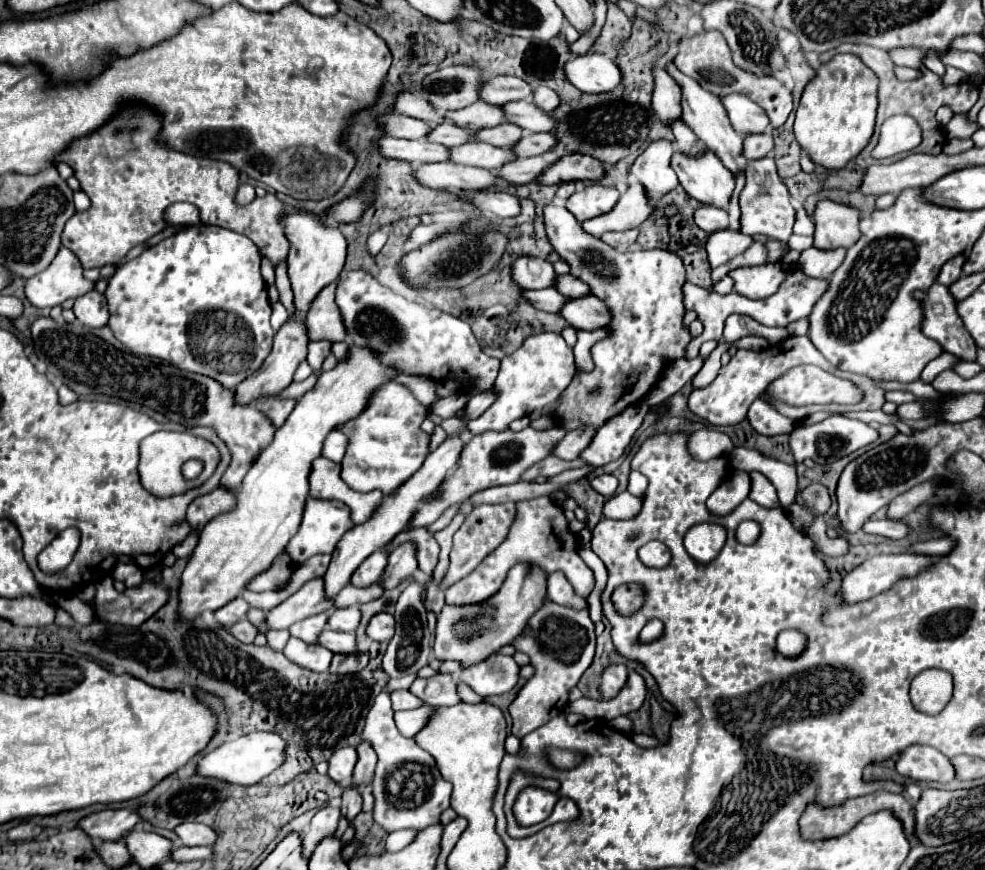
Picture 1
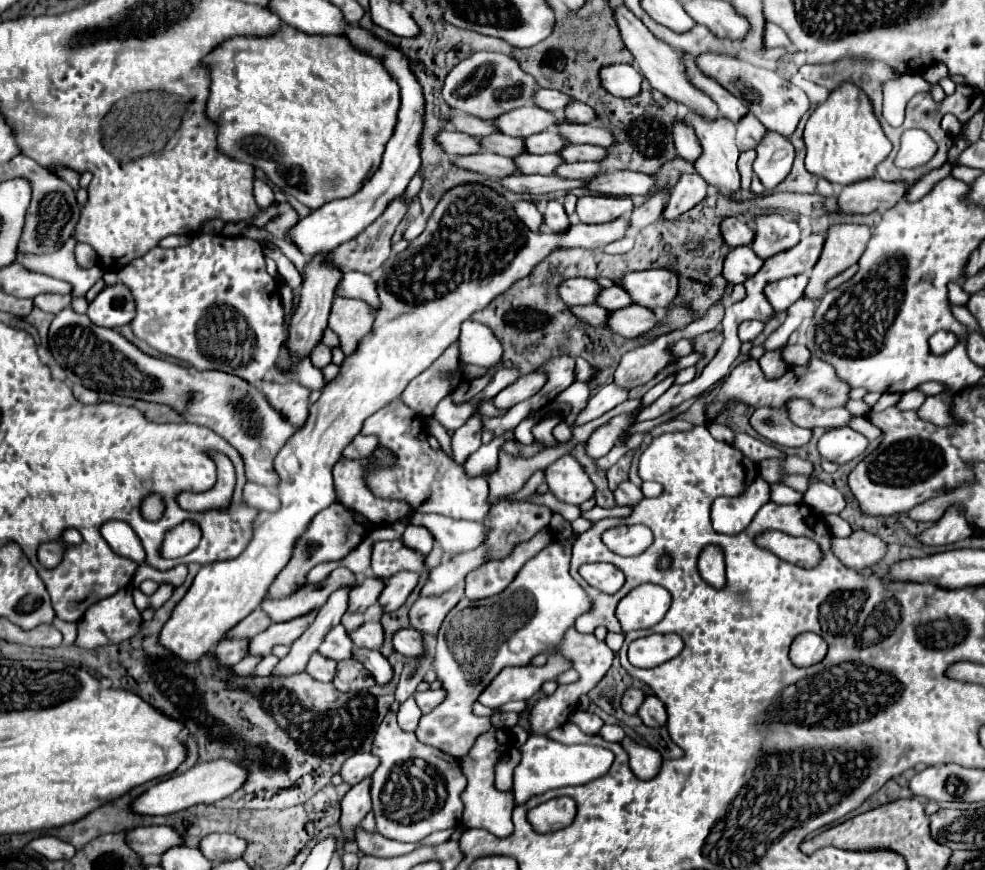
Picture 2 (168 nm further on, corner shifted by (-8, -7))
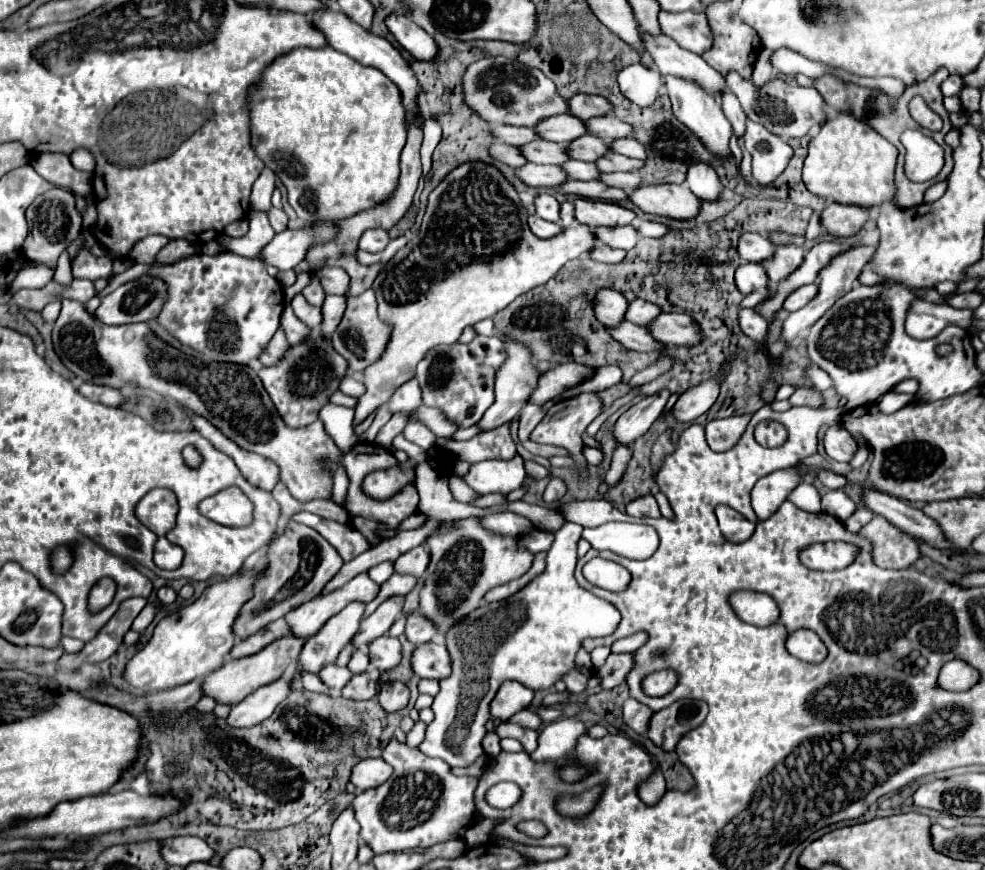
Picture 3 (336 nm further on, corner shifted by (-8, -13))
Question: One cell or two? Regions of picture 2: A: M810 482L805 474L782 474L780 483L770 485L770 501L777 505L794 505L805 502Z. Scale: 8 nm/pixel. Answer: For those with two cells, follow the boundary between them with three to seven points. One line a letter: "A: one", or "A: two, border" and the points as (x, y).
A: two, border (780, 483), (788, 484), (804, 496)

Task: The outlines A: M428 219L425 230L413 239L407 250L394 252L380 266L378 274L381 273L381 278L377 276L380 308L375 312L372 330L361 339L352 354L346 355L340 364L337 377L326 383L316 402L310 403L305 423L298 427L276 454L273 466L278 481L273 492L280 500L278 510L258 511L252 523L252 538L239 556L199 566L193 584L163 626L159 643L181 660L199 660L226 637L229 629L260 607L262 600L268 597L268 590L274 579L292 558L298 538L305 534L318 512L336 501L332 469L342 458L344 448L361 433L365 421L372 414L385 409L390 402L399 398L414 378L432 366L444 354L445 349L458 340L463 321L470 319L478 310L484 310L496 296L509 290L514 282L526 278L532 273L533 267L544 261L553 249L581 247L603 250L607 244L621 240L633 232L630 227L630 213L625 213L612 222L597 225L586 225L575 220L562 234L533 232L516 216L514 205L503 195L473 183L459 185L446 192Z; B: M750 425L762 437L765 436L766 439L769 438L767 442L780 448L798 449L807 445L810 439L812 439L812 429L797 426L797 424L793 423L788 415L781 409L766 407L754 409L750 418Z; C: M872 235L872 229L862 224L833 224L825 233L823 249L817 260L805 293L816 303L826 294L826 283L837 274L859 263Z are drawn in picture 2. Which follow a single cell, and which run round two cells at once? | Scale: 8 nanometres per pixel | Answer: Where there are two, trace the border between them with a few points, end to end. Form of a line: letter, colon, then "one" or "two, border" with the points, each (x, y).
A: one
B: one
C: one

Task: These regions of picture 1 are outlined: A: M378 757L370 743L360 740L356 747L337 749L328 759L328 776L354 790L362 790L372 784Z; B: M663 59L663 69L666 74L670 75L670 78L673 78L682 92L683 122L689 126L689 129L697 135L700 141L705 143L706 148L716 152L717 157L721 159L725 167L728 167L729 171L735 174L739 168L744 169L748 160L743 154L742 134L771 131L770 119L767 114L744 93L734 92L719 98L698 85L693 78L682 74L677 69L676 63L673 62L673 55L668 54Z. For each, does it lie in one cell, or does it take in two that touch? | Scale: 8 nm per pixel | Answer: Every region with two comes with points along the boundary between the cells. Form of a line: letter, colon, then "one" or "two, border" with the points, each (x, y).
A: two, border (356, 747), (357, 759), (349, 780), (350, 785)
B: two, border (721, 98), (720, 103), (728, 117), (728, 121), (741, 134)

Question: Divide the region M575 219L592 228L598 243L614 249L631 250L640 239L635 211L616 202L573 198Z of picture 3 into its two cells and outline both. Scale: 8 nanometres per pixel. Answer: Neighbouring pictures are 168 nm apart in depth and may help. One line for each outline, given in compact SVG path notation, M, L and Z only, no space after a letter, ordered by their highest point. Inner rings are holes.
M576 197L572 204L575 219L592 229L634 225L637 222L635 211L622 203Z
M636 224L627 226L596 227L592 229L598 243L614 249L631 250L640 239Z

